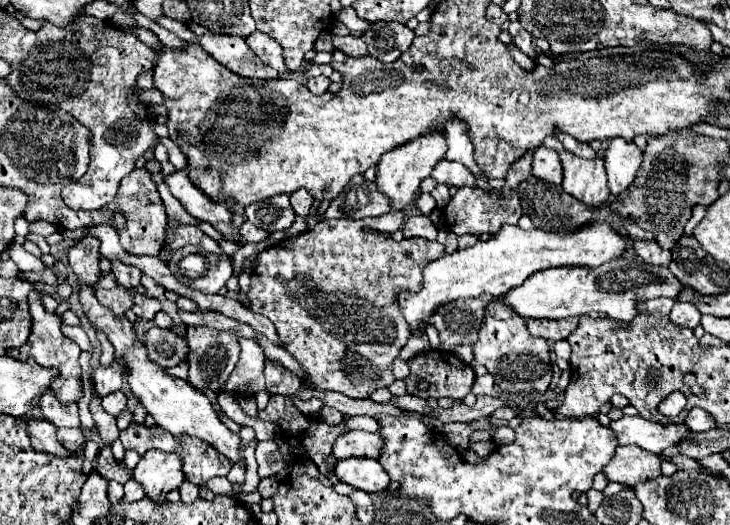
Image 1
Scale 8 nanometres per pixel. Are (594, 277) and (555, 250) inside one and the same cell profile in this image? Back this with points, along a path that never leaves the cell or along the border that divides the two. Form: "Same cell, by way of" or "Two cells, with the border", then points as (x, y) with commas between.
Two cells, with the border (499, 299), (508, 290), (523, 284), (524, 280), (534, 272), (555, 267), (595, 268), (625, 255)

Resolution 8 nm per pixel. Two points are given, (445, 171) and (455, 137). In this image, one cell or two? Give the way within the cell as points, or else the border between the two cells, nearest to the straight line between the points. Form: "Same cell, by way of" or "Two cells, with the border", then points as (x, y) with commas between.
Two cells, with the border (443, 159), (464, 164), (476, 178)

